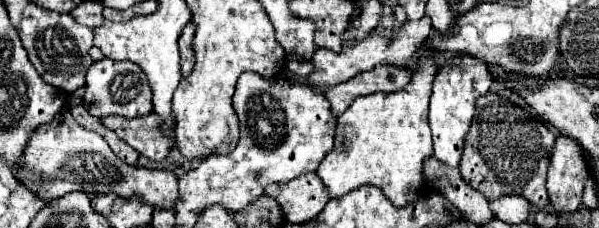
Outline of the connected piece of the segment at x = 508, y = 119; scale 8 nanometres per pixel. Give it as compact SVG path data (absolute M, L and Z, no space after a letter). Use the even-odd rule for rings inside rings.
M485 93L475 103L475 115L469 127L469 133L465 137L463 155L459 163L459 171L463 181L483 193L489 201L503 197L503 195L523 195L531 205L545 207L549 203L547 189L545 189L545 175L549 165L549 153L555 143L555 133L539 119L539 115L531 107L521 107L511 103L509 99L497 95L497 93Z

